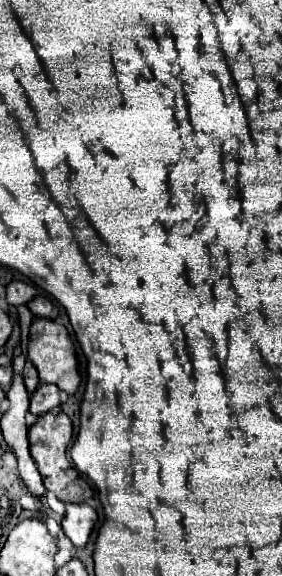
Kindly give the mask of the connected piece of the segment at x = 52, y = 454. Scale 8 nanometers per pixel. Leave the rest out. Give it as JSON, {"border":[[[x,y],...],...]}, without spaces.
{"border":[[[52,412],[40,416],[38,422],[28,430],[28,440],[30,440],[30,454],[42,474],[42,482],[48,492],[54,492],[56,498],[62,502],[86,502],[88,498],[94,496],[90,484],[74,470],[74,466],[66,456],[66,448],[72,440],[72,422],[64,412],[60,412],[58,416],[54,416]]]}

